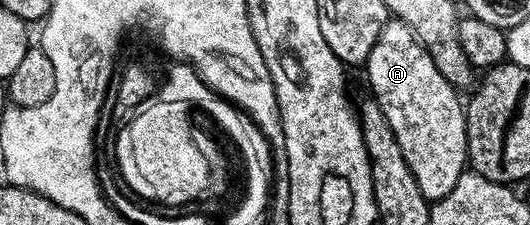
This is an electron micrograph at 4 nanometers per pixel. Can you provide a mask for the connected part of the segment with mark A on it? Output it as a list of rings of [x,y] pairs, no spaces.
[[[394,18],[388,19],[381,30],[373,50],[365,65],[367,80],[371,83],[370,95],[381,106],[381,114],[385,114],[389,126],[393,126],[393,134],[397,134],[397,146],[401,146],[401,154],[405,154],[405,162],[409,162],[409,170],[417,178],[417,186],[421,186],[421,194],[429,202],[445,198],[453,186],[457,186],[457,178],[468,167],[467,158],[467,114],[464,101],[459,101],[460,93],[445,78],[441,78],[441,70],[433,66],[433,58],[424,50],[422,44],[415,39],[413,30],[405,26],[405,22]]]

